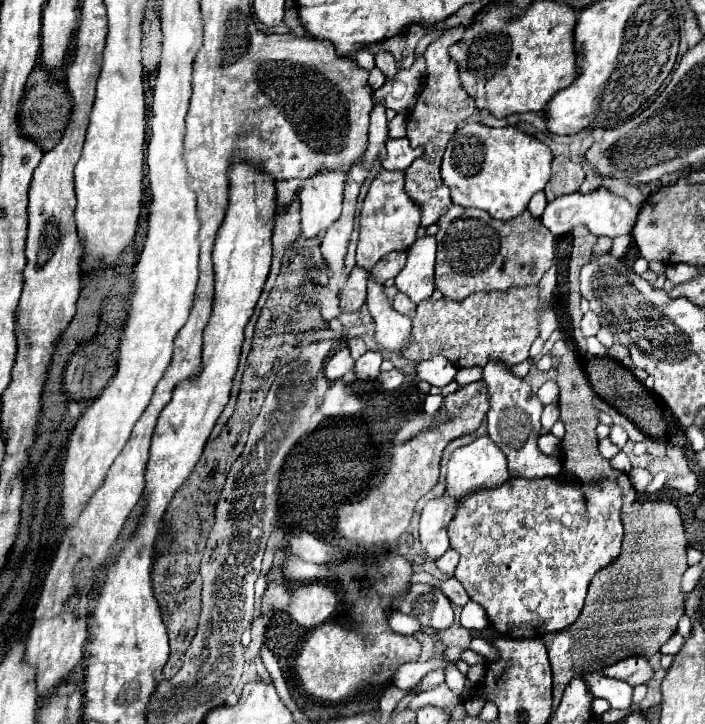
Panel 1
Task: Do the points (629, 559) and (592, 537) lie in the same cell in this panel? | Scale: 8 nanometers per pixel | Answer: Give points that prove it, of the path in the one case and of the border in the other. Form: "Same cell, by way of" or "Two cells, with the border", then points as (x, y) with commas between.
Two cells, with the border (576, 620), (584, 607), (592, 578), (610, 562), (615, 561), (621, 554), (621, 543), (623, 542), (621, 517), (623, 501), (625, 500), (624, 484)

